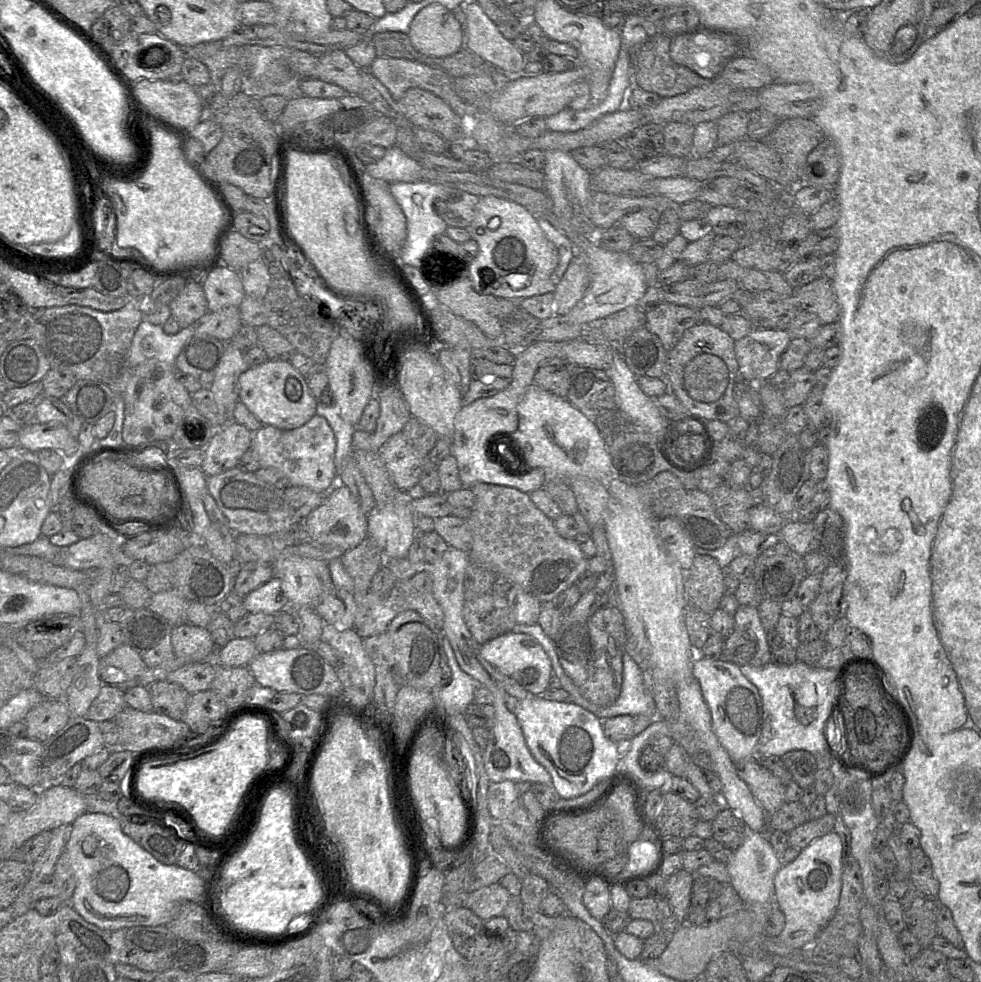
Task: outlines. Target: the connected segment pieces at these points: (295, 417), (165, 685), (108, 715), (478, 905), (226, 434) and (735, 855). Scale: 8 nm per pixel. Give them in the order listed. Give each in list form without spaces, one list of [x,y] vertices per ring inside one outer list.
[[[268,359],[263,364],[249,367],[239,377],[239,401],[245,404],[248,410],[262,423],[281,430],[293,430],[305,425],[317,413],[318,400],[311,393],[306,377],[300,374],[286,360]]]
[[[158,680],[149,686],[153,711],[174,720],[181,720],[190,693],[180,684]]]
[[[103,685],[89,707],[86,717],[95,722],[113,719],[126,707],[125,691],[111,685]]]
[[[499,883],[482,887],[468,894],[465,907],[473,911],[482,921],[503,916],[512,895]]]
[[[235,421],[216,429],[204,449],[201,470],[206,477],[237,467],[242,455],[251,448],[253,435],[253,432]]]
[[[746,827],[746,837],[742,845],[733,851],[726,865],[730,884],[745,903],[766,903],[775,897],[774,878],[783,863],[780,855],[768,842],[767,834],[754,832]]]

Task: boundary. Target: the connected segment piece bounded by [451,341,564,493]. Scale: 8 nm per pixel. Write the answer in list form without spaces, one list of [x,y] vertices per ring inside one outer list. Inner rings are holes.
[[[536,341],[526,348],[515,352],[513,375],[509,386],[492,397],[480,398],[463,405],[454,421],[451,437],[451,455],[457,461],[459,477],[465,488],[483,482],[516,488],[525,493],[543,488],[547,474],[541,468],[519,469],[516,465],[503,465],[499,455],[499,445],[515,448],[512,438],[505,437],[514,433],[519,425],[518,404],[527,389],[534,383],[534,375],[543,361],[562,357],[564,342]],[[511,443],[511,445],[508,445]]]

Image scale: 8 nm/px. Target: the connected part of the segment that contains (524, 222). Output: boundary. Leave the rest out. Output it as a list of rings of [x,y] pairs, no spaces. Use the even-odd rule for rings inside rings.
[[[495,196],[481,197],[468,230],[478,245],[477,255],[466,263],[474,289],[513,301],[554,293],[557,247],[544,235],[538,217],[520,204]]]

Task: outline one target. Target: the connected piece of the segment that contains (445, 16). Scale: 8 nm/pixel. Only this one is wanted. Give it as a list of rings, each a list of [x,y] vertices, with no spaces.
[[[431,3],[415,15],[408,37],[416,50],[427,56],[445,57],[462,47],[460,23],[439,3]]]

